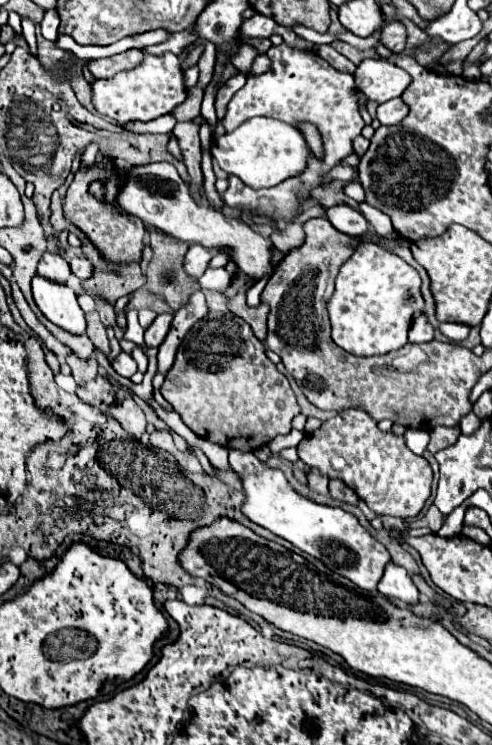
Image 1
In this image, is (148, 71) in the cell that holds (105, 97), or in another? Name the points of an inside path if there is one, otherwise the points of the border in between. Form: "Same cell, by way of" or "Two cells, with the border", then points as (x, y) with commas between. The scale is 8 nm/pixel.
Same cell, by way of (129, 84)

